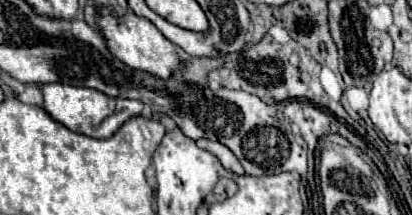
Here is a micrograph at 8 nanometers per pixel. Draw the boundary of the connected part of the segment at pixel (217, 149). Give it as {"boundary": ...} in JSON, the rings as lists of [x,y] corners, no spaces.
{"boundary":[[[202,138],[202,140],[198,140],[198,146],[200,146],[202,150],[208,150],[210,154],[214,154],[214,156],[222,162],[222,166],[224,166],[226,170],[230,170],[230,172],[234,172],[234,174],[244,174],[242,164],[238,162],[238,158],[236,158],[224,144]]]}

